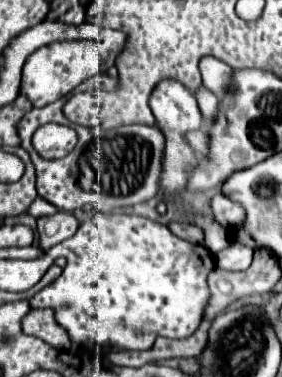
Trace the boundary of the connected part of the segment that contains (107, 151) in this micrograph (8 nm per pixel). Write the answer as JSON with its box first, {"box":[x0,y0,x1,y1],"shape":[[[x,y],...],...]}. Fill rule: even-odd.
{"box":[17,97,163,211],"shape":[[[63,97],[41,109],[27,111],[27,115],[23,115],[23,119],[17,125],[21,147],[31,155],[31,161],[37,171],[39,197],[43,197],[61,211],[75,211],[85,203],[105,203],[111,209],[131,207],[155,197],[159,191],[159,177],[163,171],[163,133],[157,127],[147,125],[125,125],[111,131],[93,133],[93,129],[69,123],[69,119],[63,115],[63,105],[67,103],[67,99],[69,97]],[[49,121],[65,123],[73,127],[79,135],[75,149],[63,159],[47,161],[39,157],[31,145],[35,129]]]}

